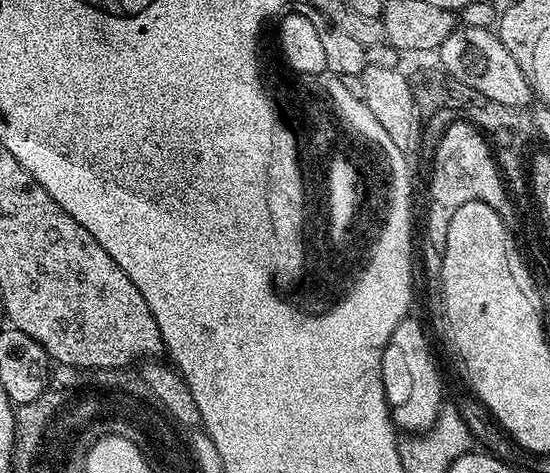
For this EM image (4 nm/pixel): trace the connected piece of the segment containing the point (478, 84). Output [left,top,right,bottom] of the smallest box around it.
[438,26,534,108]

